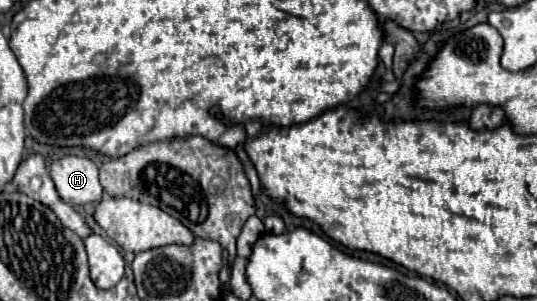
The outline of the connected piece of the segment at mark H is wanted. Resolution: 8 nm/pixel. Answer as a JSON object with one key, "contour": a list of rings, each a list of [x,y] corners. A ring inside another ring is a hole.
{"contour":[[[66,155],[50,165],[50,177],[64,203],[86,205],[102,199],[98,167],[86,157]]]}

